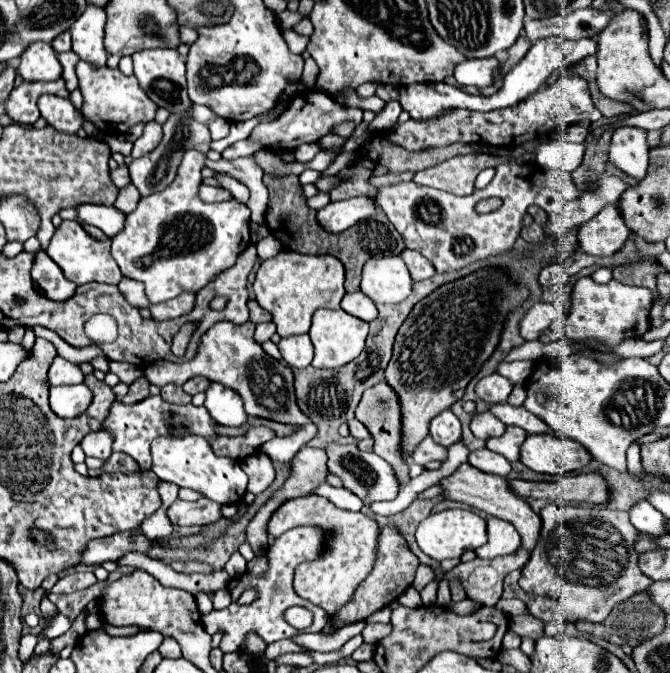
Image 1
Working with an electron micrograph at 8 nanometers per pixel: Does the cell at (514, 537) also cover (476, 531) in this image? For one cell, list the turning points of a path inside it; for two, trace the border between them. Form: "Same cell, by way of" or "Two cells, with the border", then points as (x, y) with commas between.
Two cells, with the border (476, 551), (478, 548), (480, 548), (480, 546), (483, 546), (487, 542), (487, 528), (485, 520)

